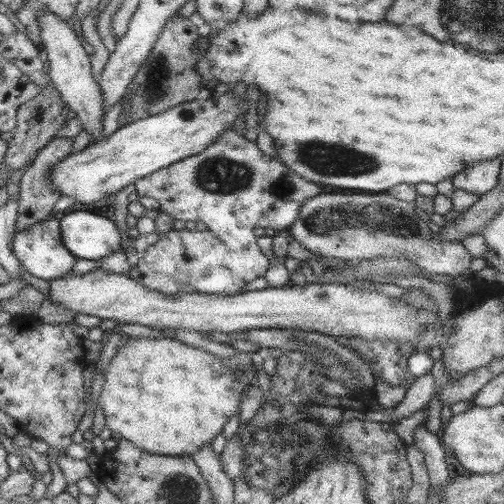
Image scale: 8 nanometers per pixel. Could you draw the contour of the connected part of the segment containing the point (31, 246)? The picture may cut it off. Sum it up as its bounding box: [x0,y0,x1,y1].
[13,218,77,280]

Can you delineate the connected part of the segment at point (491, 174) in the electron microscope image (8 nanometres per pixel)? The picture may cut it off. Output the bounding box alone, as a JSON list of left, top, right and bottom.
[451,158,502,196]

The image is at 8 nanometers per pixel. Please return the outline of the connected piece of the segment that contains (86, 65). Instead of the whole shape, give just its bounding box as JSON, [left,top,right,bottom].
[38,9,106,143]

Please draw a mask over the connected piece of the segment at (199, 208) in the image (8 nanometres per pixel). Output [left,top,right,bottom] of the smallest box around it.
[134,129,320,283]

